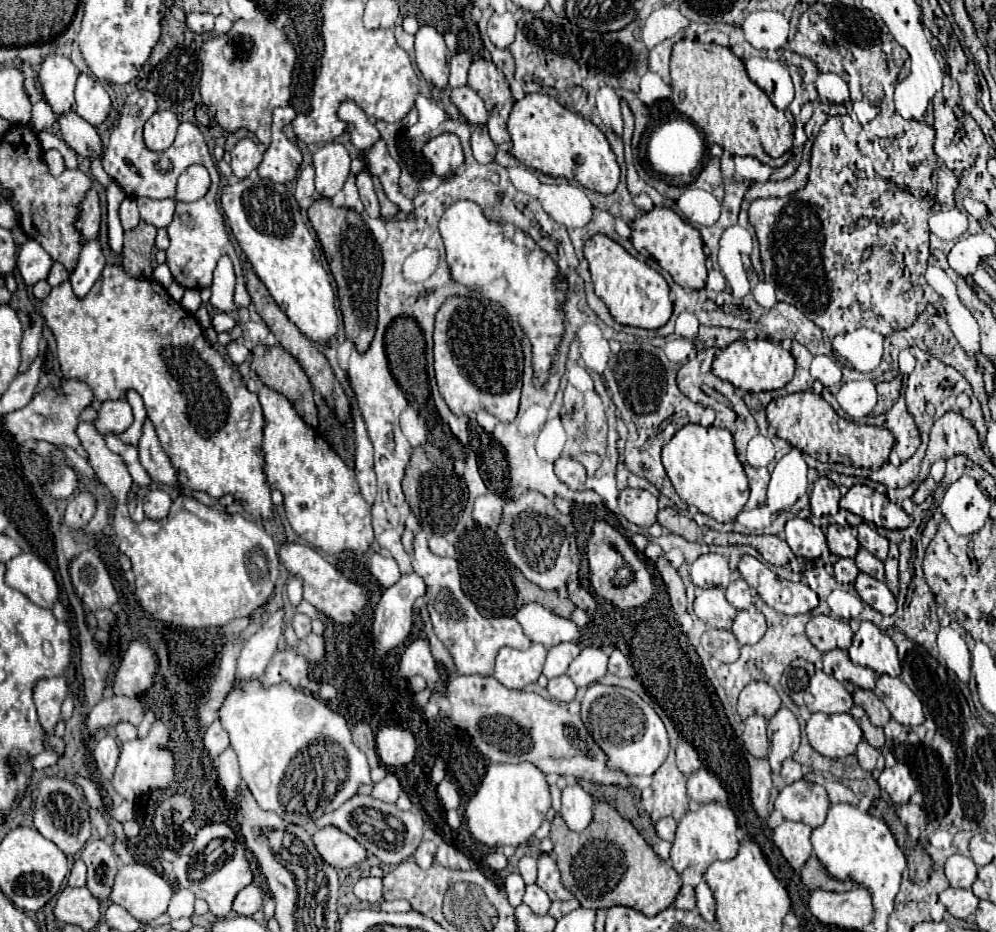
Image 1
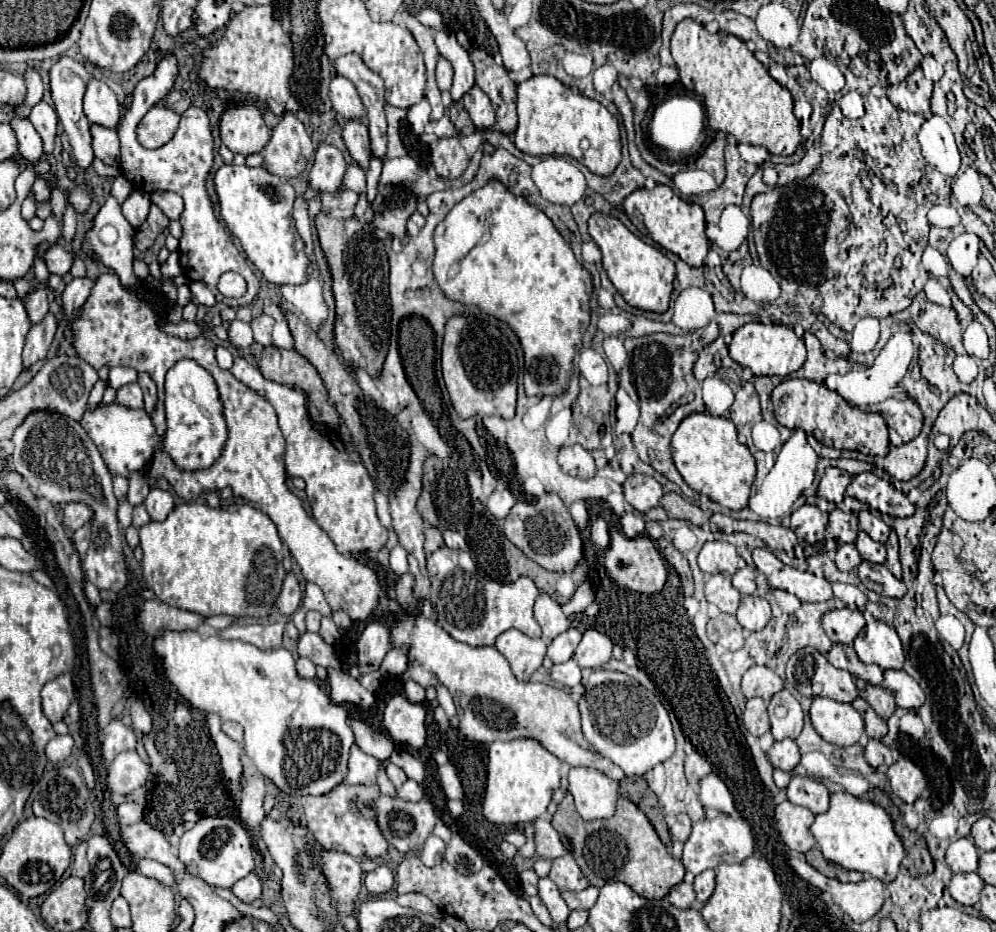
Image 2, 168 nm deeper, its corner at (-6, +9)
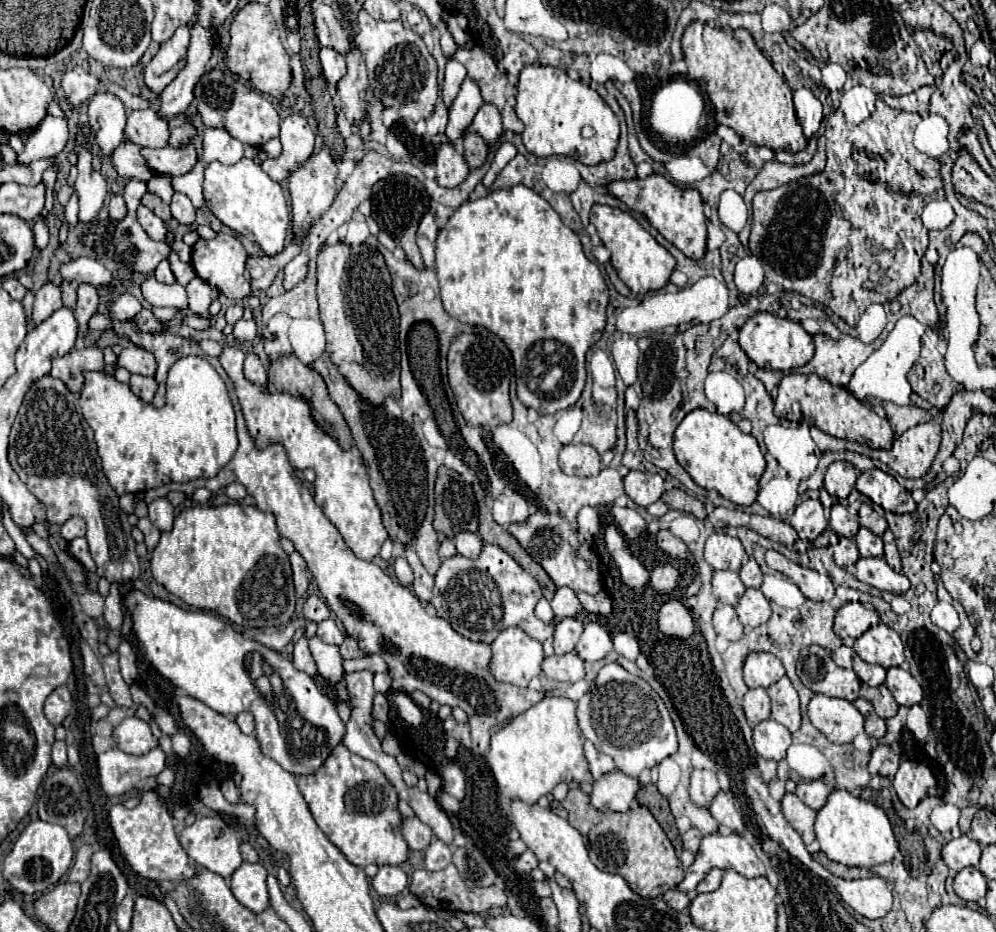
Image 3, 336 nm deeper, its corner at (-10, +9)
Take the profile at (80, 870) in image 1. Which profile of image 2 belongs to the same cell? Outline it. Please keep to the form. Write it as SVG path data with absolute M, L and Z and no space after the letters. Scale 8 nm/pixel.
M79 842L73 846L73 864L71 864L71 876L85 878L89 872L89 862L87 862L87 842Z

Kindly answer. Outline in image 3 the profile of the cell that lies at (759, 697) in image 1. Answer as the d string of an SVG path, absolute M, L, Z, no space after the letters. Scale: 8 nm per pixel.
M767 652L749 654L745 660L745 684L749 688L769 688L785 676L785 668L779 658Z

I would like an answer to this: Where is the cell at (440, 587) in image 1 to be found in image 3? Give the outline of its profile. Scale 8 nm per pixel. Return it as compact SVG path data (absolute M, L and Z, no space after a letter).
M485 544L475 560L455 554L441 562L435 574L431 604L439 618L447 620L455 632L469 640L491 644L491 640L495 640L495 636L505 628L519 626L531 638L545 642L553 636L553 626L541 622L533 612L541 596L541 586L535 576L523 572L523 568L517 566L517 562L501 548Z

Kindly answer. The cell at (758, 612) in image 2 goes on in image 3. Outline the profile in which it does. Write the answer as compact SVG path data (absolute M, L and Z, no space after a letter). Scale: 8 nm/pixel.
M749 588L743 594L743 598L739 600L735 610L737 610L739 622L745 628L763 626L771 618L771 604L769 604L769 600L761 594L761 590L755 590L755 588Z

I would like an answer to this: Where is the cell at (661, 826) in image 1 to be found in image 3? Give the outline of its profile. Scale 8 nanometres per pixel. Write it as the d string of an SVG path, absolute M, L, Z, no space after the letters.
M689 828L687 832L683 832L683 834L681 834L683 848L687 848L687 850L691 850L691 852L695 854L695 852L697 852L697 848L699 848L701 838L703 838L703 834L701 834L697 828Z

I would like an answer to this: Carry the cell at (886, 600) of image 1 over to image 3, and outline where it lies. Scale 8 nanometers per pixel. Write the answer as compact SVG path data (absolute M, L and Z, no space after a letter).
M859 558L855 564L855 576L877 590L893 594L903 594L911 586L907 576L893 572L883 558Z

